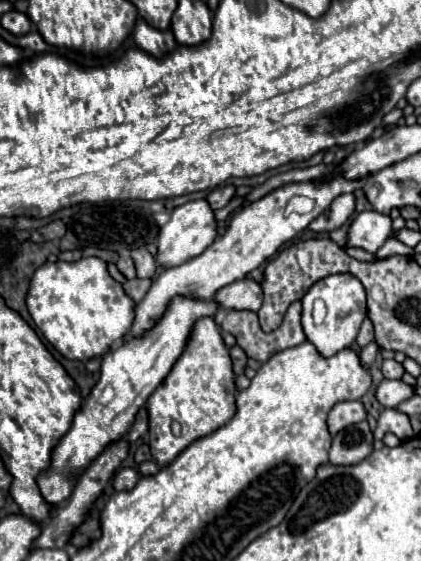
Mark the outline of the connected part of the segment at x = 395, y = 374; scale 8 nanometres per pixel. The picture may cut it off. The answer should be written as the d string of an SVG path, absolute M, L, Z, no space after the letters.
M385 360L383 362L383 376L385 378L391 378L391 380L401 380L401 376L403 376L403 366L399 364L399 362L395 362L395 360Z

